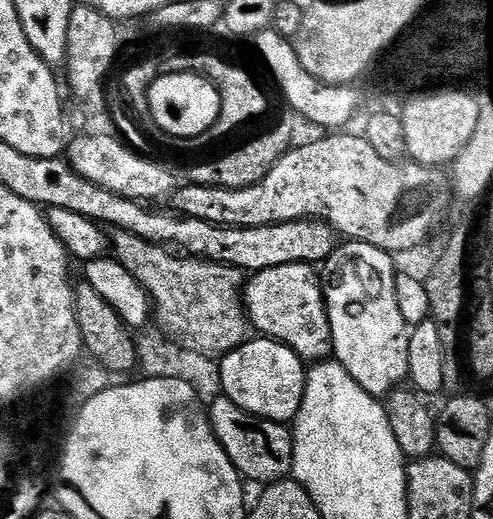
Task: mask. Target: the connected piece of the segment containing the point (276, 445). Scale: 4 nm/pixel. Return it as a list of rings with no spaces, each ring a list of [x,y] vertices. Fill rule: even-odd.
[[[230,402],[212,404],[209,419],[215,437],[244,481],[256,480],[259,486],[266,486],[284,479],[290,473],[293,442],[290,435],[285,434],[284,425],[249,414]]]

